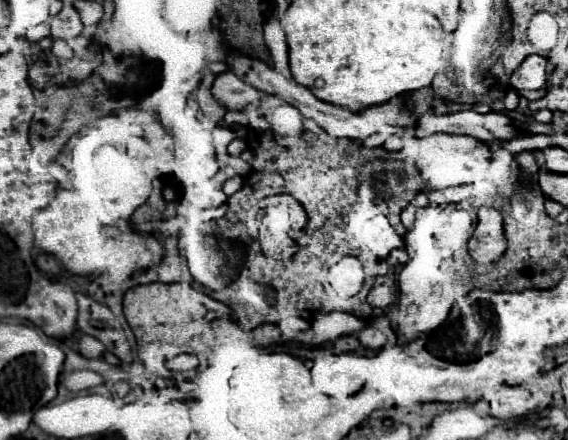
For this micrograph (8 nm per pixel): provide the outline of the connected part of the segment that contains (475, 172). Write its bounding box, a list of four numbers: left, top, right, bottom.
[399,134,491,186]

